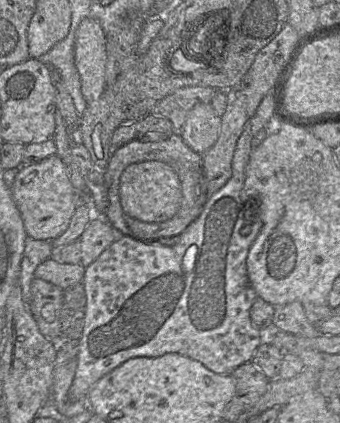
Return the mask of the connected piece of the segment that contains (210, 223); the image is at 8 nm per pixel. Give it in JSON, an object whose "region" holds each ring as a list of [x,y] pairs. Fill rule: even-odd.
{"region":[[[277,79],[270,89],[270,92],[262,99],[255,114],[247,121],[243,132],[239,137],[232,159],[232,175],[226,184],[217,192],[212,194],[206,200],[200,214],[181,232],[177,233],[177,242],[171,246],[160,245],[159,241],[144,240],[132,234],[121,234],[110,244],[90,265],[85,267],[82,284],[86,295],[86,305],[84,313],[84,325],[81,338],[78,345],[78,353],[76,356],[77,367],[72,384],[68,390],[68,398],[70,401],[86,399],[90,389],[104,375],[118,367],[123,362],[134,357],[160,357],[167,353],[177,353],[202,363],[209,370],[217,374],[231,374],[237,367],[250,362],[257,348],[264,342],[264,334],[254,327],[250,318],[250,310],[257,299],[257,293],[252,287],[247,270],[247,256],[250,247],[254,243],[254,237],[262,228],[260,218],[253,214],[253,209],[246,207],[240,198],[240,193],[246,177],[246,167],[252,151],[253,137],[268,123],[271,117],[276,115],[277,109]],[[251,225],[251,231],[247,235],[242,234],[242,230]]]}

